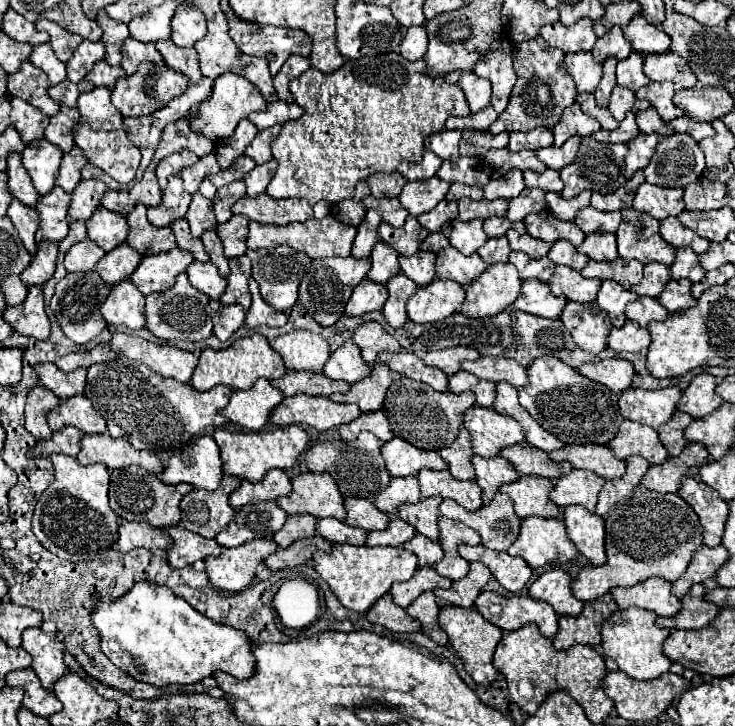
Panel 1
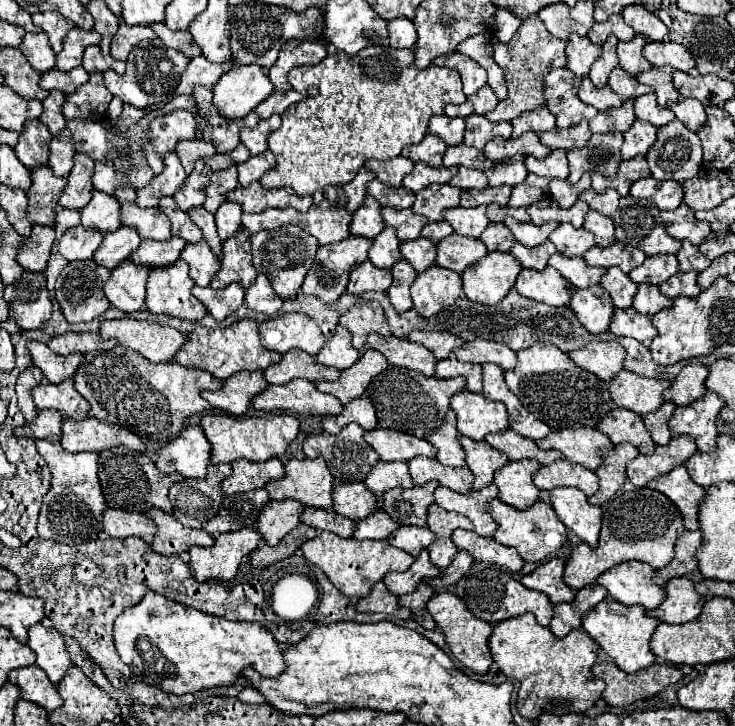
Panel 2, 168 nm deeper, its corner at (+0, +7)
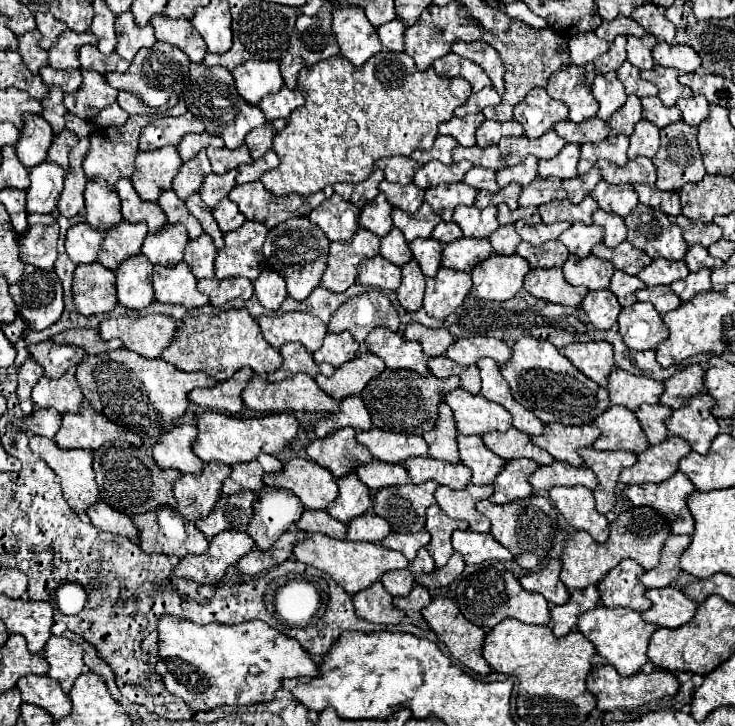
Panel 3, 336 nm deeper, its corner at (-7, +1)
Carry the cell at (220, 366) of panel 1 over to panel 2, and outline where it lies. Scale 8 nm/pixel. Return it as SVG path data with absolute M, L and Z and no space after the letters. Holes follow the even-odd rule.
M242 319L236 321L230 327L196 327L194 331L188 333L184 347L180 347L176 351L176 357L172 359L184 367L198 367L204 369L208 373L212 373L218 379L228 379L232 373L238 371L264 371L266 367L274 365L280 361L280 353L276 351L268 351L258 337L258 323L254 319Z

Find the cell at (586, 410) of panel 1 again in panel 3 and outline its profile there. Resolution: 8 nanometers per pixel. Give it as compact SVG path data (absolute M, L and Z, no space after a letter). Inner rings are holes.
M531 337L519 339L513 347L513 359L501 365L501 375L509 383L513 397L531 409L545 425L593 425L595 419L611 407L607 389L579 373L579 369L547 341Z

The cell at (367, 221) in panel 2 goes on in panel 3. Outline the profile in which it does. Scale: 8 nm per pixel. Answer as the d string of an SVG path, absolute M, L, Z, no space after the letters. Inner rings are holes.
M379 193L371 203L367 203L367 207L361 209L359 227L375 233L377 237L383 237L391 231L391 225L393 225L391 211L393 211L393 207L387 203L385 195Z

